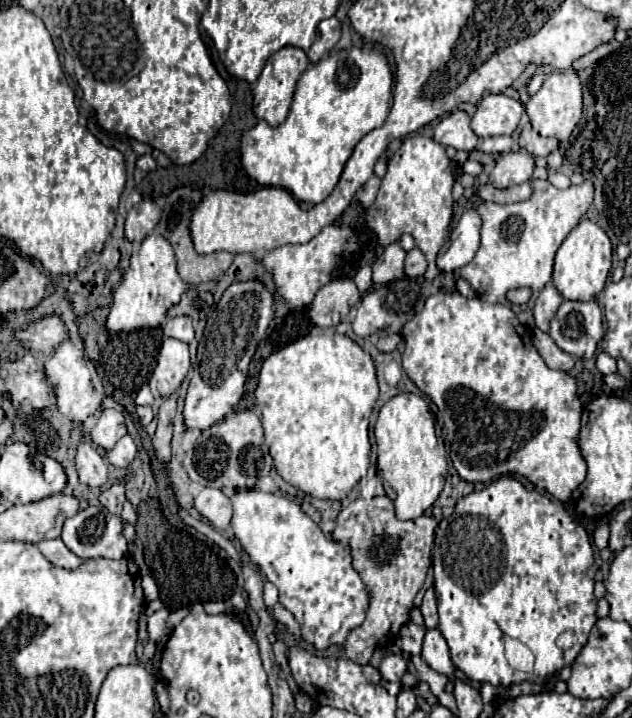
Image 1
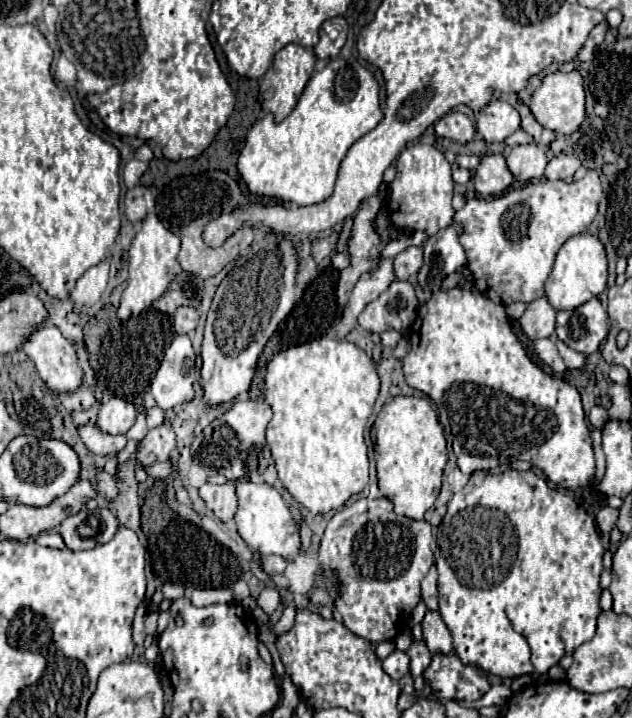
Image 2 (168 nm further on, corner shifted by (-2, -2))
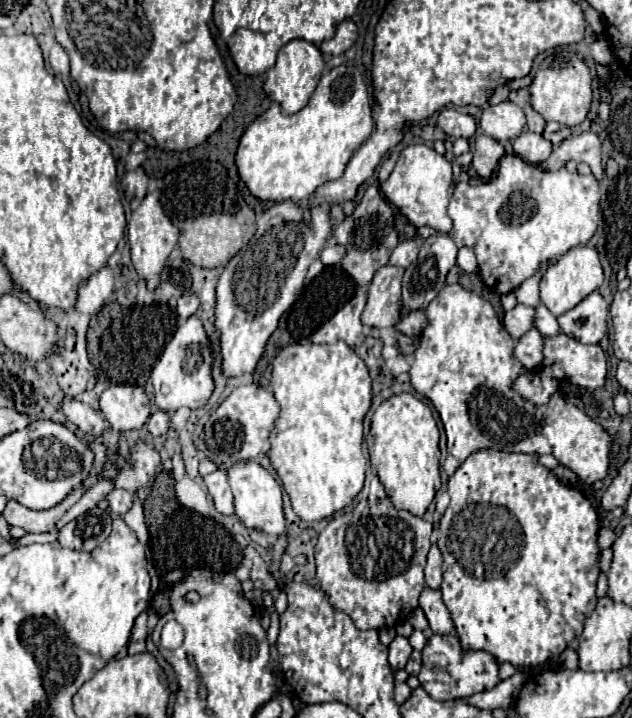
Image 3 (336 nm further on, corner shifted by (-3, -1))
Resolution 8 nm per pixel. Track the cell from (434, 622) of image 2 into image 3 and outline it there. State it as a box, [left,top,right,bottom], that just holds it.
[420,588,454,636]

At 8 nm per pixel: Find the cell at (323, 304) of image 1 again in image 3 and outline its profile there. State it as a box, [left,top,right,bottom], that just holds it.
[336,186,398,286]

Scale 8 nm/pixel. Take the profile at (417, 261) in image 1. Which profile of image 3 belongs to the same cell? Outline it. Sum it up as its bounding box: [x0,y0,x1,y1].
[390,240,418,268]

